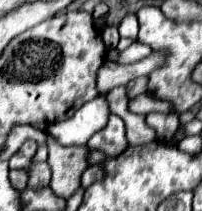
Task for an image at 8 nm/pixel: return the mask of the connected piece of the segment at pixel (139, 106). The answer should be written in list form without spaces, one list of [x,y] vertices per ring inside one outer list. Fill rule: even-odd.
[[[147,93],[129,99],[129,111],[131,111],[131,113],[147,115],[147,113],[151,113],[151,111],[157,111],[157,107],[159,107],[161,113],[171,113],[169,105],[165,105],[163,101],[153,101],[153,97],[149,97]]]

